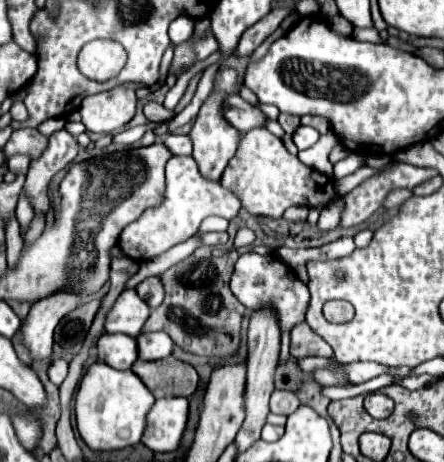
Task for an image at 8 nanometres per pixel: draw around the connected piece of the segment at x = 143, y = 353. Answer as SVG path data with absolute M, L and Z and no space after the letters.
M141 332L137 336L137 350L139 350L139 358L141 360L161 360L167 358L171 354L173 342L167 334L163 332Z

